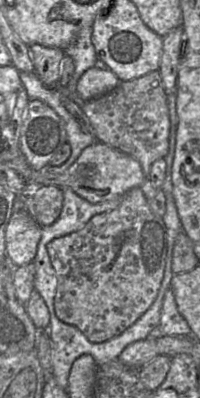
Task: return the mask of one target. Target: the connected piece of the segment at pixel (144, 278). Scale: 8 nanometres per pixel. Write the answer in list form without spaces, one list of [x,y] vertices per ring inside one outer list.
[[[139,186],[127,191],[116,209],[97,214],[82,229],[52,240],[47,250],[57,276],[54,298],[57,317],[78,328],[90,342],[100,343],[125,331],[155,301],[164,277],[168,231],[163,217],[152,212]]]

